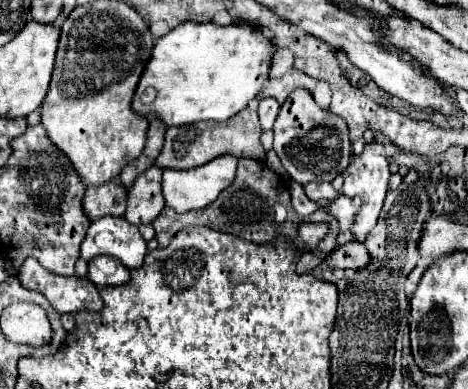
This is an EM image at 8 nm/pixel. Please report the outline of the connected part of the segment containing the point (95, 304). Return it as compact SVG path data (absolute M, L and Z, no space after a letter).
M26 258L18 270L18 280L24 288L36 290L46 296L52 308L60 314L76 312L98 312L104 302L98 294L98 288L88 278L78 276L60 276L40 266L36 258Z

